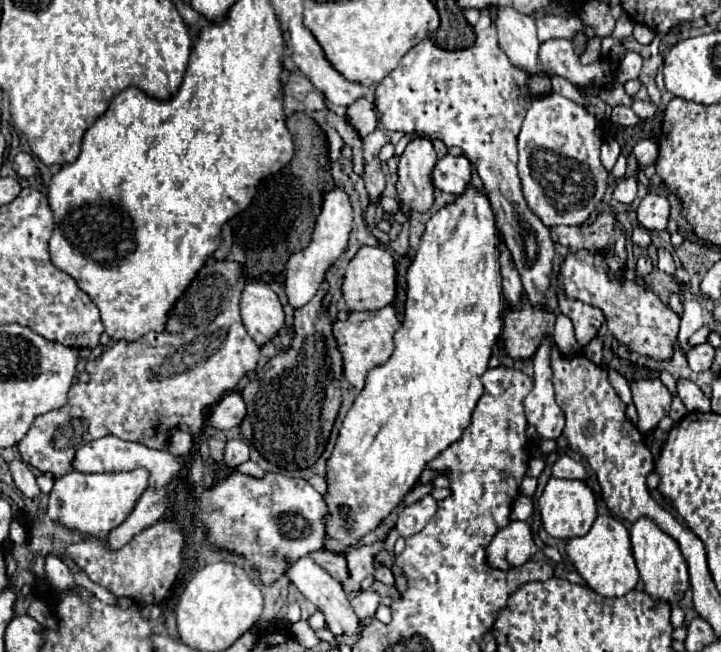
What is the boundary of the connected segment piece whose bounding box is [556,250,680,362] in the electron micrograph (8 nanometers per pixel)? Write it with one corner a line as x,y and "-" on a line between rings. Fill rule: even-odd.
570,252
558,268
556,284
568,300
582,300
594,308
600,308
608,332
618,340
620,346
626,346
628,350
640,356
648,356
652,360
672,360
680,318
652,290
640,286
636,280
624,280
624,276
614,276
604,262
602,252

